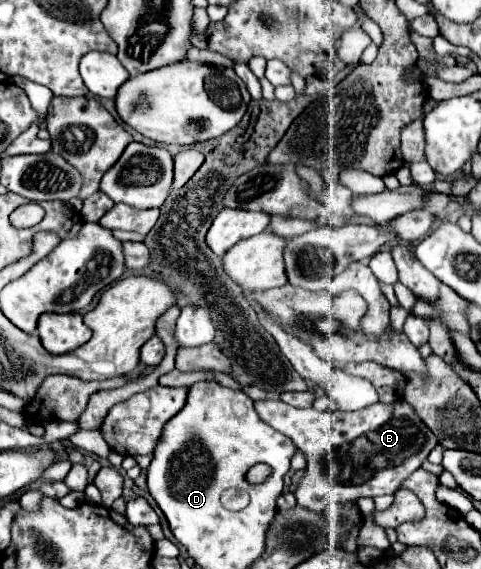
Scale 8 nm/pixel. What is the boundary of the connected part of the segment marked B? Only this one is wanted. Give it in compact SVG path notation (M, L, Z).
M259 400L255 402L255 410L261 414L261 420L265 420L275 430L281 430L285 436L289 436L295 446L303 452L307 466L305 474L297 484L297 490L293 492L299 506L305 506L315 512L323 512L327 506L327 500L335 494L337 502L343 500L355 500L359 496L381 496L381 494L393 494L401 486L401 482L417 468L421 468L423 460L427 460L429 452L439 444L439 438L417 418L417 412L413 412L413 406L409 406L405 400L383 404L377 402L373 406L367 406L363 410L355 412L319 412L315 408L299 410L285 406L281 400Z

